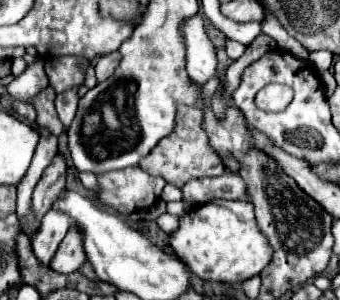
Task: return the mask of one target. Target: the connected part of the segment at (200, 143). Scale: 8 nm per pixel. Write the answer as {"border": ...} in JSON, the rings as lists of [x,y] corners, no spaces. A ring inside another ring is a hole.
{"border":[[[181,108],[181,124],[177,124],[177,130],[173,130],[169,136],[165,136],[157,148],[145,160],[141,160],[141,168],[153,176],[161,176],[167,182],[175,186],[183,186],[193,178],[203,176],[221,176],[225,172],[219,154],[209,146],[207,134],[201,130],[203,112],[197,112],[197,108]]]}

